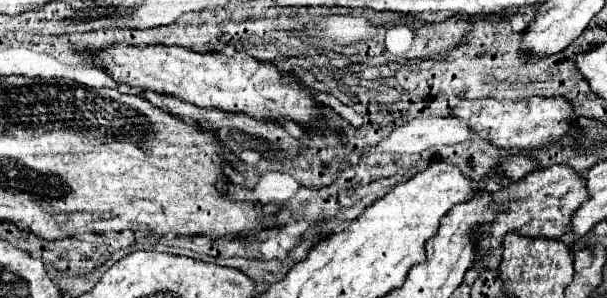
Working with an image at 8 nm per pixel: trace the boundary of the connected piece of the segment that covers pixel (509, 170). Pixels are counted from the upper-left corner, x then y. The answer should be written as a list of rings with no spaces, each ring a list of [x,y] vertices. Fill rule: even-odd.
[[[512,156],[502,160],[502,170],[506,176],[512,178],[512,182],[522,180],[526,174],[530,174],[534,170],[536,162],[532,158],[524,158],[524,156]]]

